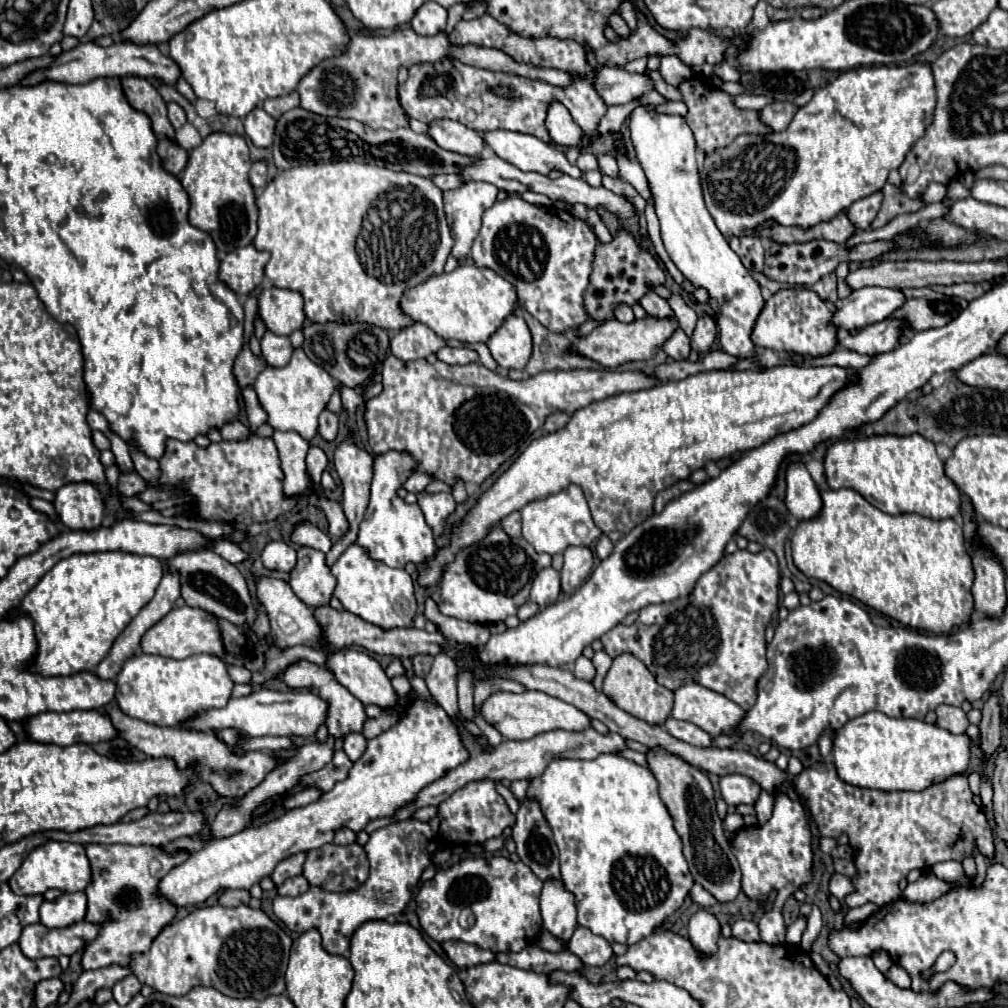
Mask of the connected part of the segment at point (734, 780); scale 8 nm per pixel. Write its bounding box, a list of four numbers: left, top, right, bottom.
[719,774,761,804]

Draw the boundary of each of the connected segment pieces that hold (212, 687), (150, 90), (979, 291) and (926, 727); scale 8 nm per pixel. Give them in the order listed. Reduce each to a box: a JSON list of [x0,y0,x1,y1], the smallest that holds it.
[[115,654,233,726],[123,76,175,142],[933,282,991,302],[833,712,971,790]]

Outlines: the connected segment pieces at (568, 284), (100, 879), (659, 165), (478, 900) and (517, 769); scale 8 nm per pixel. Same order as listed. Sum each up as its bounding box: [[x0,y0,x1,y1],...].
[[471,196,595,334],[81,844,189,970],[629,104,765,358],[415,858,543,952],[393,728,625,820]]

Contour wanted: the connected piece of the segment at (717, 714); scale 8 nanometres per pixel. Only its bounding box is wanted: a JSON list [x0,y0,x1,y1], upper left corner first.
[671,682,745,736]

